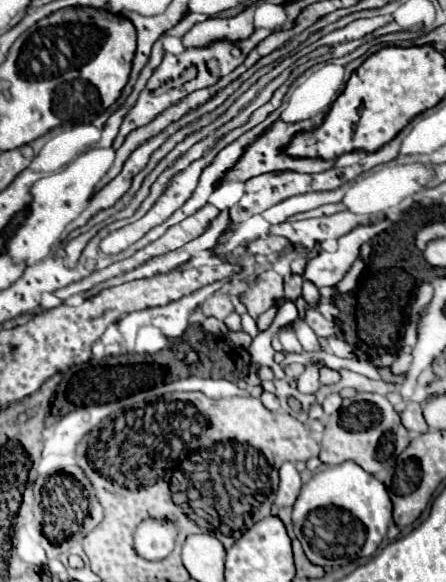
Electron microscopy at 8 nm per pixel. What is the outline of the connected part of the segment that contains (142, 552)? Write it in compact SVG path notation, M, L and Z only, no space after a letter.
M146 519L138 525L134 533L134 547L140 557L148 561L158 561L172 553L174 537L176 537L174 523L160 523L156 519Z

